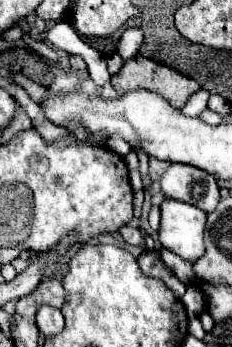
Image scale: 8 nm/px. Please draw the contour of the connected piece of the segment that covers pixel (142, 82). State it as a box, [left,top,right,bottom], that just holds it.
[111,54,201,108]

